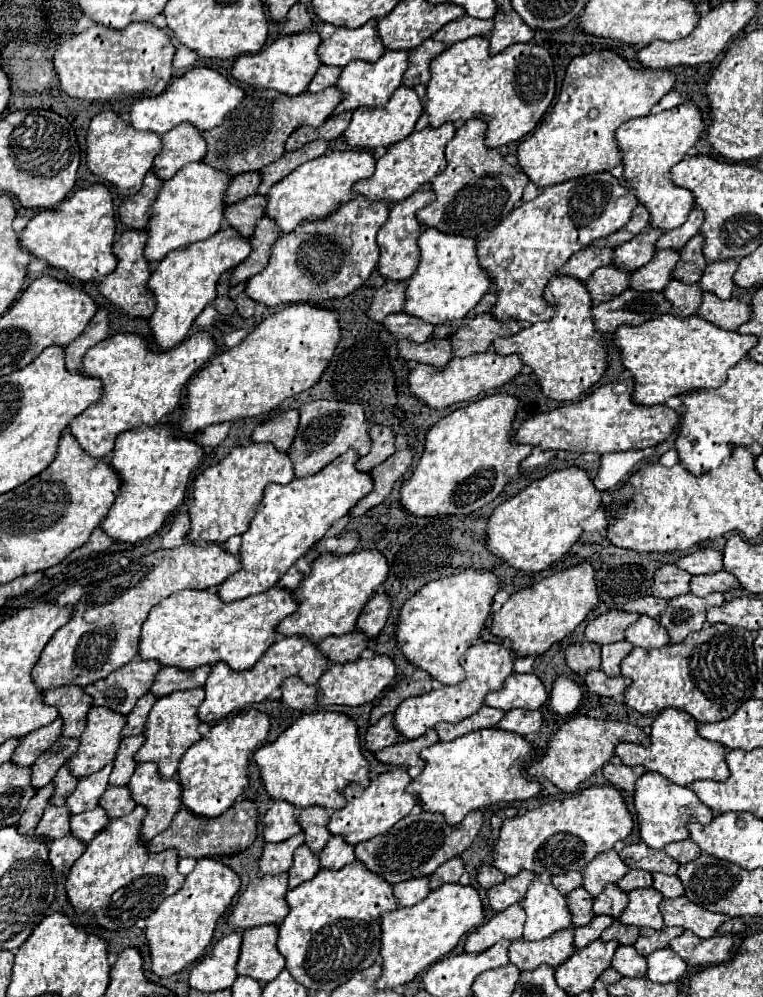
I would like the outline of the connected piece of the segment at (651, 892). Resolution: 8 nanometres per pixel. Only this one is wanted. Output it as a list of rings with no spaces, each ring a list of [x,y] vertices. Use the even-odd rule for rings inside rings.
[[[655,888],[631,890],[627,896],[629,904],[621,912],[617,922],[631,926],[647,926],[653,930],[663,928],[663,916],[659,912],[659,902],[663,900],[663,896]]]

